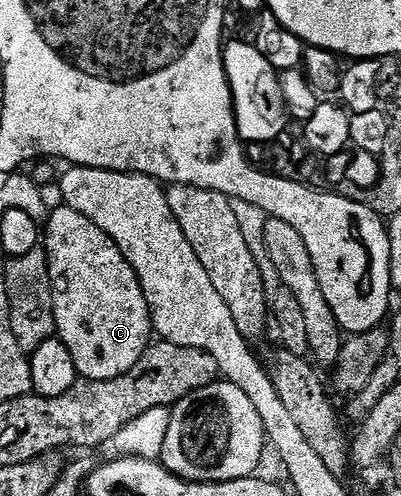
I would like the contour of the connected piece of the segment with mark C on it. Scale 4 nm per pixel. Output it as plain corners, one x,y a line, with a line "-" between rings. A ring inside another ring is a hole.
65,204
49,212
42,229
42,247
48,252
56,332
66,343
77,374
85,381
126,375
142,359
154,333
146,295
134,267
110,235

